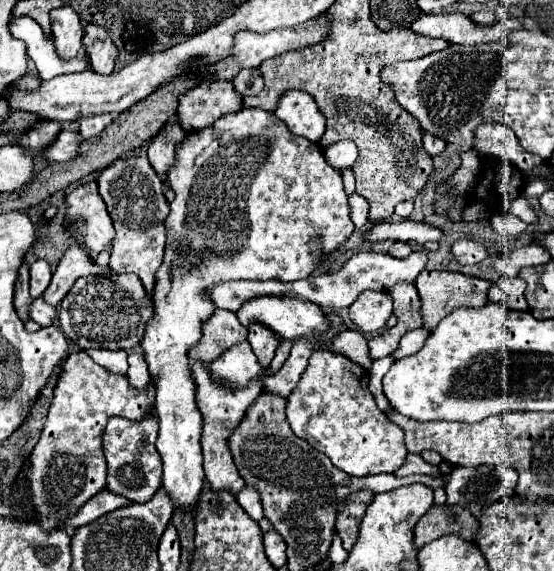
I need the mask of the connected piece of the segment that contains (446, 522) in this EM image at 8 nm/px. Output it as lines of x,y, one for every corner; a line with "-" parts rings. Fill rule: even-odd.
447,504
433,506
417,522
413,546
421,550
431,540
447,534
455,534
459,538
465,538
467,542
475,542
479,534
479,522
467,508

